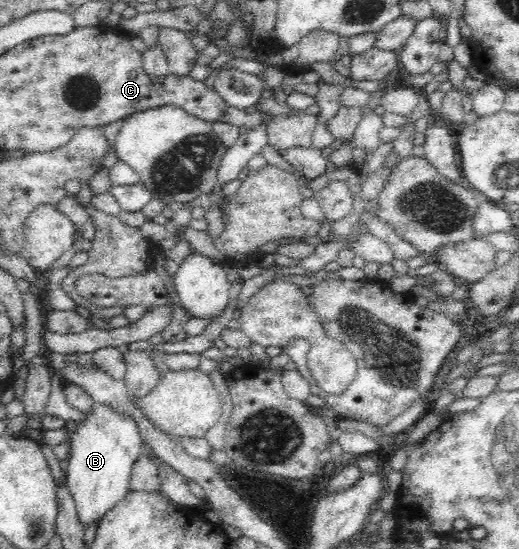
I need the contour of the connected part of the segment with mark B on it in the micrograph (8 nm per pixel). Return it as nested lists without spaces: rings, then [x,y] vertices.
[[[93,403],[83,419],[77,423],[76,432],[70,434],[72,442],[65,480],[76,505],[76,517],[85,530],[91,524],[98,524],[126,496],[130,489],[132,464],[144,451],[144,446],[132,417],[118,413],[112,407]]]

